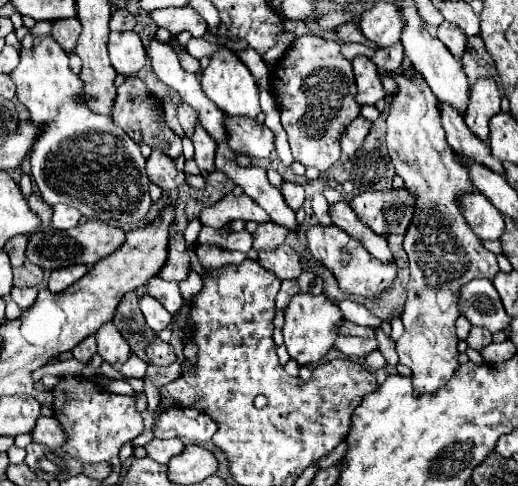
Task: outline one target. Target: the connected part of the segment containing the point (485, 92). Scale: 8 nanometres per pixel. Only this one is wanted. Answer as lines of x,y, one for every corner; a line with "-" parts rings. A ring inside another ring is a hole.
480,77
470,89
470,103
466,109
466,125
482,141
488,141
488,121
500,113
500,93
494,79

